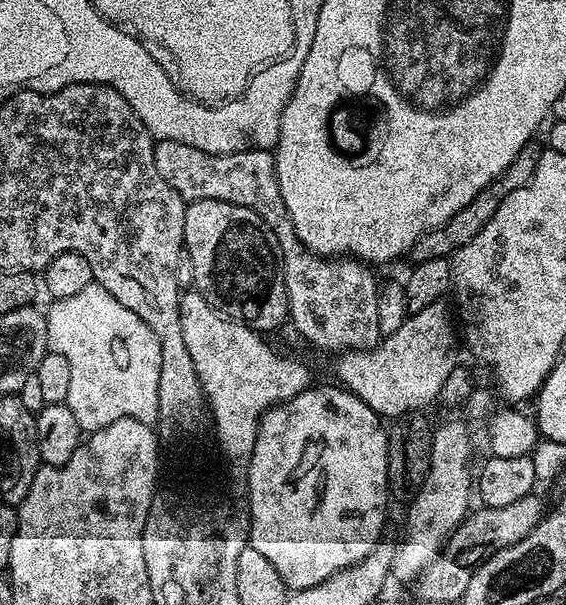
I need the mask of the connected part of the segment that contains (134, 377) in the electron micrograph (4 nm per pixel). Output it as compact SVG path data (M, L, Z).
M96 283L67 299L56 299L45 313L48 348L71 363L71 387L65 404L86 433L94 433L115 419L157 420L159 407L159 339L115 295Z

